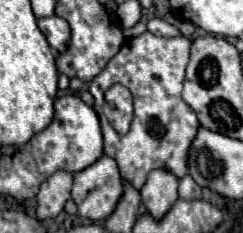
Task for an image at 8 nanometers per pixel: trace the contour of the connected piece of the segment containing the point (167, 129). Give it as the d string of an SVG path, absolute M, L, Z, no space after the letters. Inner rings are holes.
M146 31L134 39L126 39L112 61L108 61L106 69L90 81L90 93L96 99L94 109L100 117L104 135L104 155L118 163L122 179L134 189L142 189L152 169L164 169L178 179L188 175L188 153L200 127L196 113L180 95L190 45L192 41L182 35L156 37ZM116 83L126 85L134 95L134 121L126 135L118 135L102 113L104 91Z

